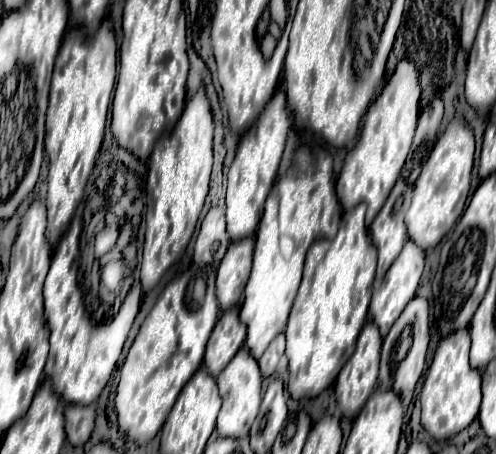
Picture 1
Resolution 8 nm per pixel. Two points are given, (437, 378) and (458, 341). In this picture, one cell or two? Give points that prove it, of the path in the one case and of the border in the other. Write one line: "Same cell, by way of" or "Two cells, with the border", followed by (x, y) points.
Same cell, by way of (442, 358)

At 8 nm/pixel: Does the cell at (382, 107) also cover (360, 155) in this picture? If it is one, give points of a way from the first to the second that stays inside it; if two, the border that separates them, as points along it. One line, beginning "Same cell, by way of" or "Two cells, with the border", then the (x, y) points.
Same cell, by way of (382, 131)

